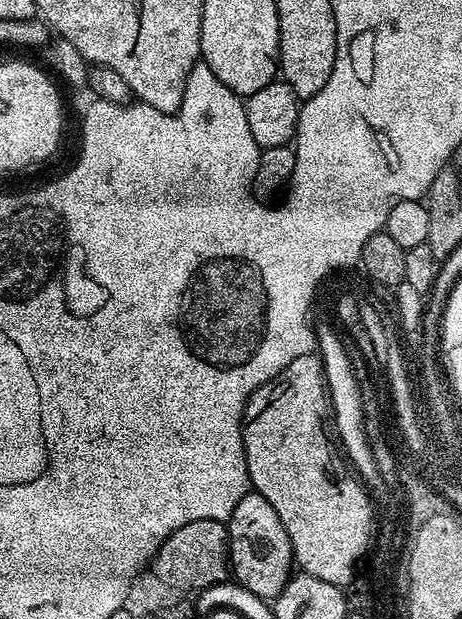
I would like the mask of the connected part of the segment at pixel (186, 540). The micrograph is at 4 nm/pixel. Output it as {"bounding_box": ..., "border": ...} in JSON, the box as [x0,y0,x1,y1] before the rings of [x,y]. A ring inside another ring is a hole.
{"bounding_box":[152,519,230,593],"border":[[[219,519],[192,521],[176,530],[160,546],[152,562],[152,571],[164,583],[183,593],[198,593],[227,580],[230,573],[227,524]]]}

